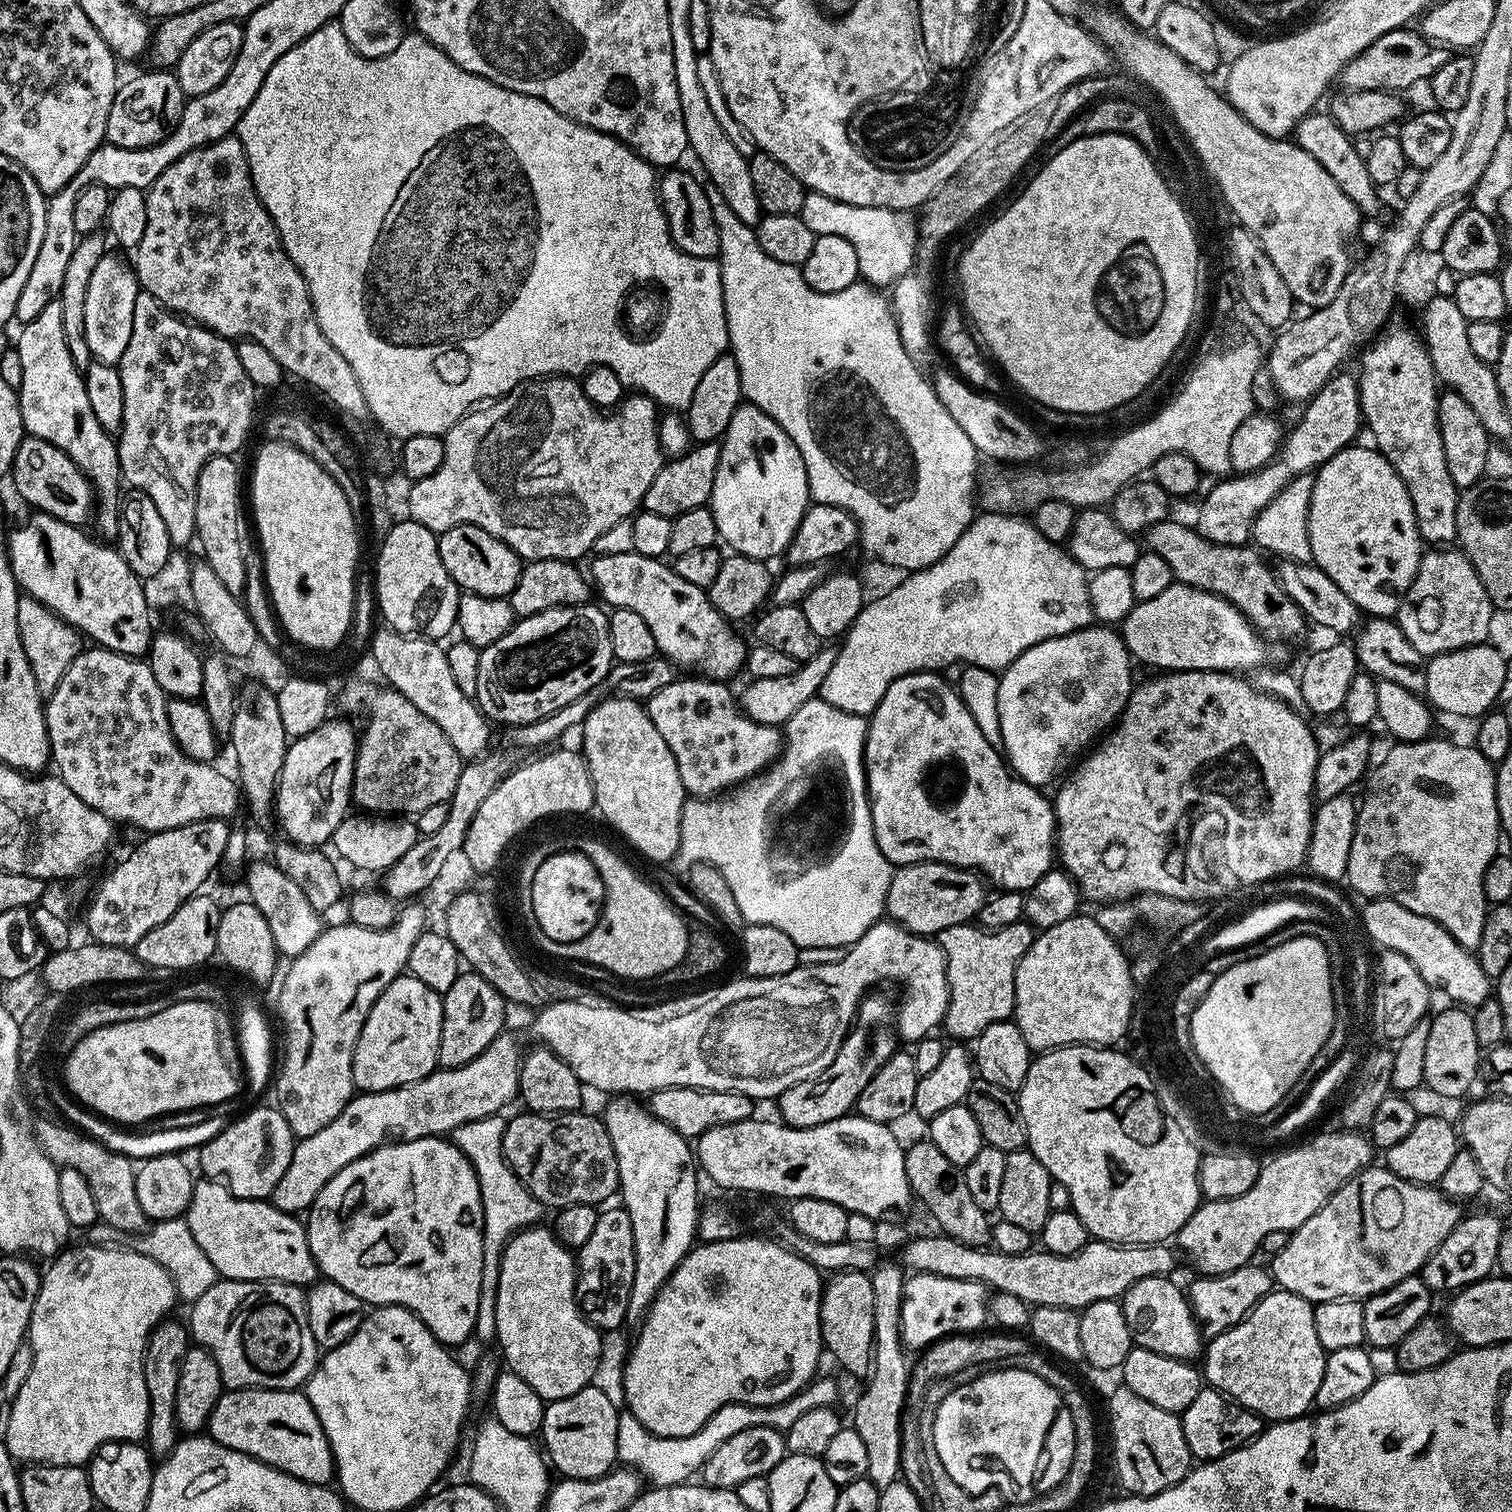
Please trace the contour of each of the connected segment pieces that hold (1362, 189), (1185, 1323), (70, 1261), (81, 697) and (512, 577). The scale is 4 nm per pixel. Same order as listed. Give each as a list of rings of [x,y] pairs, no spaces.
[[[1313,110],[1297,122],[1294,133],[1295,144],[1302,150],[1306,150],[1310,158],[1314,158],[1314,162],[1318,162],[1318,166],[1322,166],[1322,170],[1326,170],[1326,174],[1330,174],[1334,182],[1338,182],[1342,194],[1346,194],[1346,198],[1350,198],[1350,202],[1354,202],[1354,206],[1358,206],[1361,213],[1368,214],[1374,211],[1378,188],[1373,184],[1364,160],[1355,153],[1353,137],[1341,130],[1331,114],[1320,111]]]
[[[1151,1276],[1142,1278],[1142,1282],[1134,1282],[1134,1286],[1127,1288],[1123,1294],[1122,1307],[1135,1347],[1186,1361],[1201,1355],[1202,1329],[1192,1315],[1192,1305],[1188,1303],[1185,1289],[1179,1288],[1172,1278]]]
[[[87,1242],[81,1244],[81,1248],[65,1247],[49,1263],[53,1264],[48,1269],[46,1267],[43,1269],[38,1298],[34,1298],[34,1314],[30,1314],[30,1326],[26,1337],[26,1343],[32,1347],[32,1353],[34,1354],[34,1366],[30,1366],[30,1374],[26,1377],[26,1382],[22,1382],[22,1390],[18,1390],[18,1394],[11,1397],[12,1409],[8,1412],[8,1425],[5,1426],[4,1436],[2,1436],[2,1442],[8,1447],[10,1454],[24,1466],[34,1464],[75,1464],[84,1466],[104,1444],[108,1444],[112,1440],[140,1442],[148,1434],[150,1398],[146,1394],[144,1347],[148,1344],[148,1335],[152,1333],[152,1329],[171,1313],[168,1311],[175,1304],[178,1304],[172,1275],[158,1262],[154,1262],[154,1258],[142,1254],[135,1247],[116,1248],[117,1246],[89,1244]]]
[[[99,646],[85,647],[74,658],[74,662],[70,662],[70,666],[62,674],[62,678],[57,682],[55,688],[51,689],[49,696],[52,697],[47,697],[44,721],[48,731],[48,750],[51,763],[54,765],[55,775],[59,776],[62,782],[66,782],[66,786],[70,786],[70,790],[74,790],[74,794],[78,794],[78,798],[82,798],[82,802],[86,802],[86,806],[97,808],[107,820],[113,821],[117,825],[133,824],[134,827],[141,828],[141,833],[151,834],[165,832],[178,826],[186,826],[195,820],[227,821],[228,816],[235,814],[236,807],[241,807],[242,793],[237,781],[231,775],[228,777],[226,773],[219,772],[215,768],[217,766],[215,763],[190,758],[180,749],[180,745],[177,744],[174,734],[170,730],[166,714],[168,700],[164,691],[158,686],[158,682],[154,682],[154,674],[150,670],[147,659],[118,654]]]
[[[459,524],[439,533],[438,550],[442,566],[446,566],[446,574],[450,574],[457,588],[489,598],[511,597],[522,561],[518,553],[506,546],[506,542],[494,538],[494,534],[486,534],[486,530],[473,524]]]

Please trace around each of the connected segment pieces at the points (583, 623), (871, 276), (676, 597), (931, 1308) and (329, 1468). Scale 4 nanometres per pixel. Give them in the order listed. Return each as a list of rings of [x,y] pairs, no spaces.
[[[589,602],[567,604],[519,617],[512,629],[498,638],[498,642],[480,649],[478,686],[474,697],[477,708],[489,721],[497,720],[501,726],[532,723],[562,710],[592,688],[601,687],[614,665],[610,650],[609,613],[603,610],[599,603]]]
[[[814,192],[805,202],[802,215],[804,221],[812,225],[812,231],[817,236],[838,234],[838,238],[846,238],[846,242],[854,246],[861,277],[873,288],[887,289],[913,271],[916,264],[918,224],[913,217],[911,220],[908,212],[895,212],[874,206],[850,206],[834,198],[826,198],[826,194]]]
[[[633,551],[597,555],[594,560],[590,580],[599,599],[612,608],[634,610],[634,614],[646,618],[657,653],[670,665],[689,668],[689,673],[721,682],[731,681],[731,676],[744,668],[749,645],[711,604],[707,591],[694,586],[694,582],[686,582],[675,567],[667,568],[663,559]]]
[[[925,1272],[909,1275],[905,1279],[900,1324],[900,1337],[905,1349],[923,1350],[946,1336],[975,1333],[983,1329],[980,1327],[989,1316],[990,1296],[985,1285],[977,1280],[942,1278],[938,1274]]]
[[[278,1388],[225,1391],[210,1414],[206,1432],[222,1446],[261,1460],[280,1472],[289,1472],[307,1484],[327,1485],[333,1479],[332,1448],[303,1391]]]

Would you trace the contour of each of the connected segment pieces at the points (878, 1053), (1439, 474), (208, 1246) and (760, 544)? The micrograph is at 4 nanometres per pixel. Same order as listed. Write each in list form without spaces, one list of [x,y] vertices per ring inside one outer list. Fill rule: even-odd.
[[[880,990],[865,995],[856,1012],[854,1027],[848,1031],[832,1065],[809,1080],[790,1086],[778,1097],[779,1119],[790,1128],[813,1128],[849,1115],[870,1078],[874,1078],[874,1074],[878,1074],[878,1070],[886,1066],[888,1059],[898,1051],[897,1011],[894,1000],[883,996]]]
[[[1392,322],[1359,356],[1358,383],[1363,423],[1367,431],[1368,428],[1372,431],[1375,447],[1388,459],[1406,486],[1421,541],[1428,546],[1451,545],[1457,539],[1455,511],[1461,493],[1454,478],[1450,478],[1446,450],[1442,450],[1442,434],[1438,426],[1440,396],[1436,392],[1438,381],[1428,347],[1406,325]]]
[[[197,1179],[192,1186],[186,1219],[194,1242],[202,1246],[202,1254],[214,1262],[214,1270],[226,1280],[281,1280],[287,1284],[307,1286],[317,1279],[316,1259],[310,1254],[308,1229],[291,1212],[278,1210],[268,1200],[239,1200],[218,1182]]]
[[[747,402],[740,403],[734,410],[734,418],[730,418],[730,426],[726,426],[719,445],[718,470],[714,474],[710,501],[719,539],[725,540],[733,553],[749,556],[750,559],[768,562],[779,552],[780,555],[787,553],[788,543],[794,538],[794,530],[798,530],[798,522],[802,522],[810,503],[808,475],[802,454],[798,454],[798,446],[794,446],[786,430],[782,430],[770,414]]]

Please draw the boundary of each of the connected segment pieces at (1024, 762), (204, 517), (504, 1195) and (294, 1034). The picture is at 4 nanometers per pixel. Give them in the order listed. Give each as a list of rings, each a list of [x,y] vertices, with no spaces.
[[[1112,626],[1079,628],[1070,634],[1046,638],[1018,654],[1018,658],[999,673],[997,682],[1002,752],[1013,773],[1027,784],[1037,786],[1045,786],[1060,771],[1063,773],[1093,741],[1103,737],[1120,719],[1134,687],[1132,667],[1134,661],[1128,654],[1124,638]]]
[[[215,456],[202,466],[196,487],[196,536],[198,544],[200,540],[201,550],[204,551],[203,563],[208,564],[214,574],[218,574],[222,586],[226,586],[230,594],[240,598],[243,597],[244,587],[248,584],[248,552],[244,549],[244,539],[247,538],[248,532],[250,536],[250,524],[249,521],[248,524],[244,521],[245,505],[244,508],[240,505],[240,468],[236,462],[231,456]]]
[[[500,1114],[475,1119],[474,1122],[463,1123],[450,1134],[454,1143],[475,1168],[479,1182],[479,1190],[483,1202],[483,1264],[482,1281],[478,1298],[478,1318],[475,1319],[473,1337],[476,1342],[493,1345],[497,1334],[497,1292],[498,1275],[501,1274],[501,1258],[504,1248],[519,1231],[526,1227],[533,1227],[544,1214],[544,1207],[526,1190],[524,1184],[514,1174],[512,1168],[505,1161],[501,1140],[505,1134],[507,1119]]]
[[[408,902],[401,908],[404,909],[398,912],[389,928],[365,928],[363,923],[360,922],[356,922],[356,924],[336,924],[333,928],[325,927],[314,942],[307,946],[306,950],[297,956],[291,957],[289,964],[292,965],[289,966],[288,973],[285,974],[284,981],[280,984],[280,1024],[284,1027],[284,1061],[281,1064],[279,1061],[278,1071],[274,1076],[274,1088],[276,1086],[274,1104],[275,1107],[279,1108],[282,1118],[286,1118],[286,1126],[290,1126],[292,1135],[296,1140],[310,1138],[310,1134],[318,1134],[318,1130],[322,1130],[322,1126],[330,1126],[330,1122],[334,1122],[334,1118],[338,1118],[338,1114],[342,1114],[345,1106],[352,1101],[356,1088],[352,1063],[354,1062],[354,1046],[358,1042],[358,1034],[362,1034],[362,1026],[366,1022],[374,1002],[382,994],[382,990],[386,990],[386,986],[390,986],[390,982],[394,982],[396,977],[407,969],[410,950],[414,950],[414,942],[418,942],[418,938],[426,930],[424,908],[420,905],[420,902]]]

